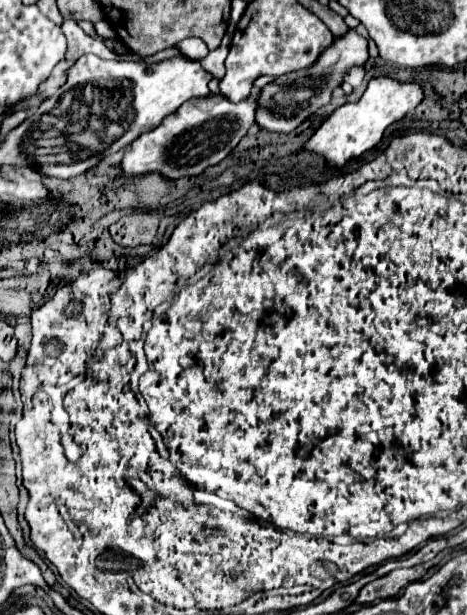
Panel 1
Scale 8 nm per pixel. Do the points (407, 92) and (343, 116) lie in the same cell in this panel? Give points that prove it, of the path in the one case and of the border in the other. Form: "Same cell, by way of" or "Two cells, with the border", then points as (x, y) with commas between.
Same cell, by way of (377, 113)

